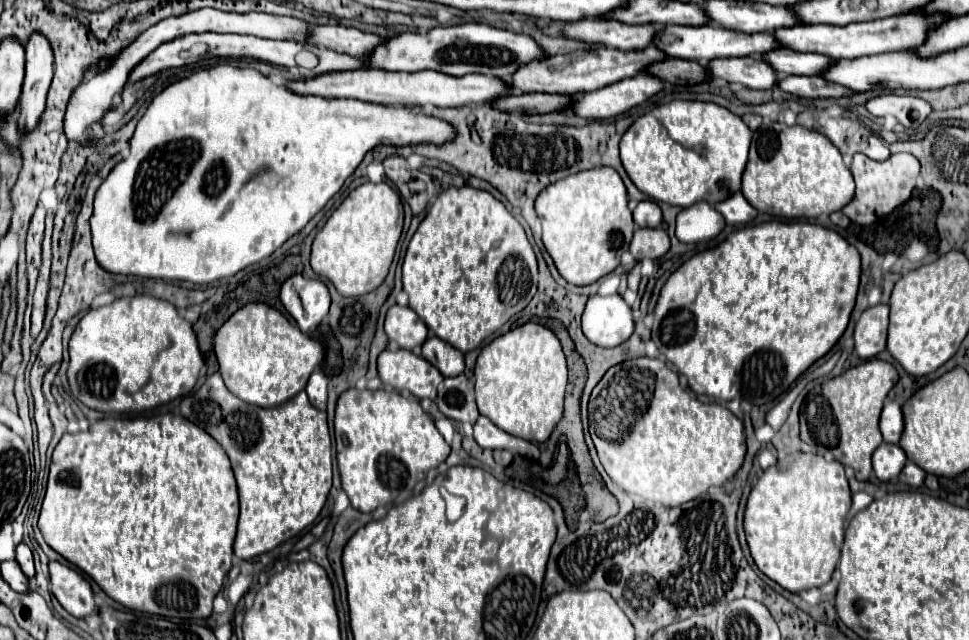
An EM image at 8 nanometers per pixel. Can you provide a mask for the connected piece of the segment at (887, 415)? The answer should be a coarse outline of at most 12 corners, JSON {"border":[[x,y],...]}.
{"border":[[883,405],[879,429],[883,441],[899,443],[903,431],[901,405]]}

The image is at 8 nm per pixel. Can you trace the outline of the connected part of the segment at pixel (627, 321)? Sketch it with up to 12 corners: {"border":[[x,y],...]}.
{"border":[[593,295],[583,333],[599,347],[633,333],[629,305],[619,295]]}

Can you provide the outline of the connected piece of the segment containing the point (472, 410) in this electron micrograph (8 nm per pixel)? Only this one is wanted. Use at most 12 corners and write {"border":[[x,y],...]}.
{"border":[[443,379],[435,403],[445,417],[475,423],[473,383]]}

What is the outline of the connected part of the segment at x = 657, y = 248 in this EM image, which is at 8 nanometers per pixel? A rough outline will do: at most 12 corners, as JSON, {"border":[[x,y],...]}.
{"border":[[635,229],[631,255],[659,259],[669,251],[667,231]]}

